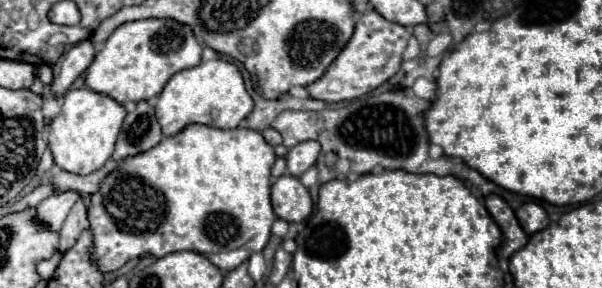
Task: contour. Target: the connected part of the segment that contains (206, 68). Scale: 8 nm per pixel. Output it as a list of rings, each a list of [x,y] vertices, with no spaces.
[[[208,60],[194,68],[174,74],[158,96],[156,120],[164,136],[176,136],[190,124],[204,124],[210,128],[236,128],[250,112],[252,98],[244,88],[240,70],[226,60]]]

